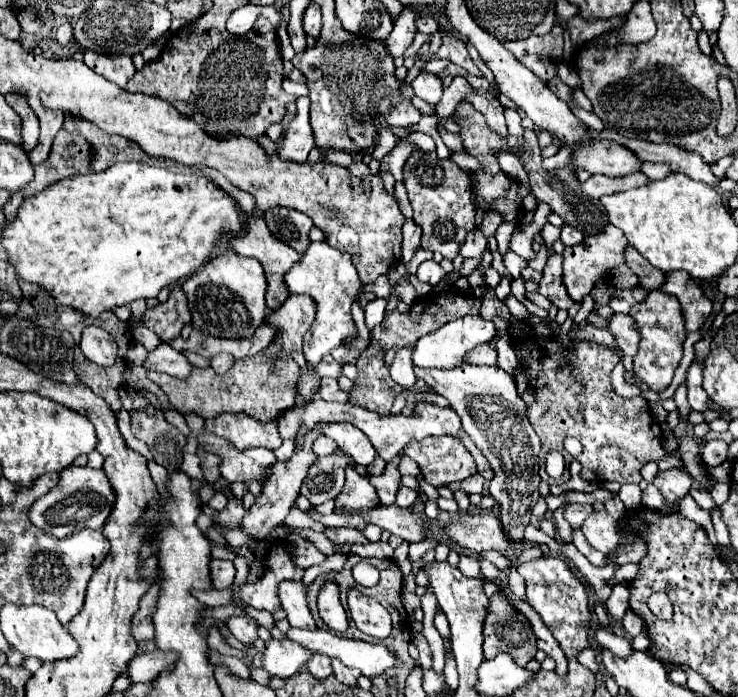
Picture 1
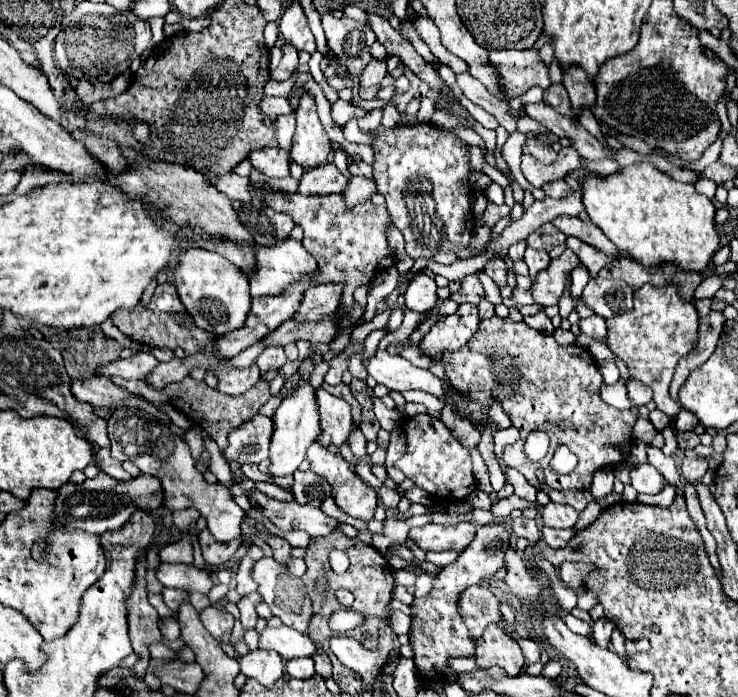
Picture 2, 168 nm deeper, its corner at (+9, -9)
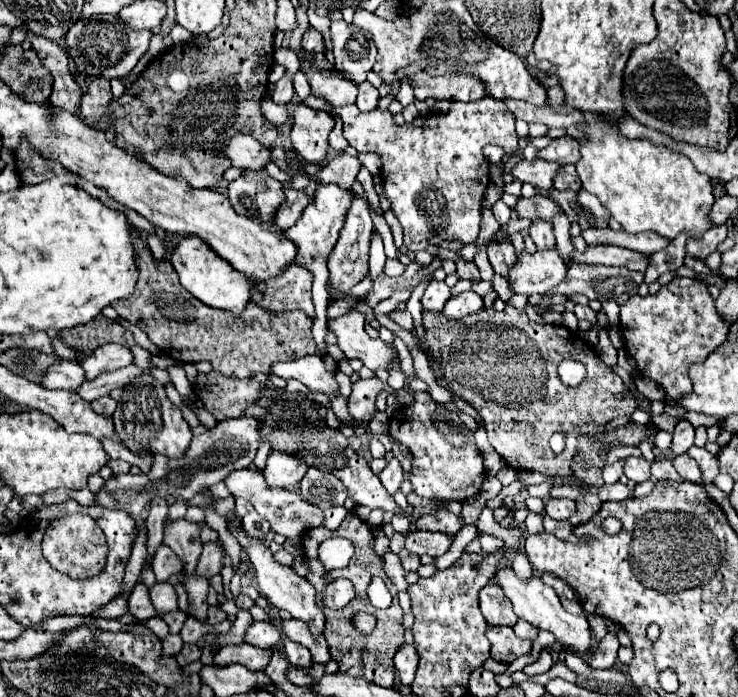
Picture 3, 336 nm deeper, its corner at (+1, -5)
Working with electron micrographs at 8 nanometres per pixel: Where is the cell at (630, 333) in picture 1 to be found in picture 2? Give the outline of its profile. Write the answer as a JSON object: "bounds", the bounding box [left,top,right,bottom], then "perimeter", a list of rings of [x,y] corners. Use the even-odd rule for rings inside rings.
{"bounds":[579,314,607,340],"perimeter":[[[597,314],[589,316],[589,318],[583,318],[579,320],[579,328],[583,334],[591,336],[593,340],[603,340],[607,336],[607,326],[605,326],[605,320]]]}

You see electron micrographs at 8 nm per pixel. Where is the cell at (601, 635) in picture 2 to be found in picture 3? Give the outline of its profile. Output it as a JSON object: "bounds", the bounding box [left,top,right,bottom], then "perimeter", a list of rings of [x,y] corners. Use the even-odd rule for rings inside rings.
{"bounds":[587,632,619,668],"perimeter":[[[609,632],[599,640],[597,650],[591,656],[587,656],[587,664],[591,668],[613,668],[617,662],[617,650],[619,650],[619,640],[615,634]]]}

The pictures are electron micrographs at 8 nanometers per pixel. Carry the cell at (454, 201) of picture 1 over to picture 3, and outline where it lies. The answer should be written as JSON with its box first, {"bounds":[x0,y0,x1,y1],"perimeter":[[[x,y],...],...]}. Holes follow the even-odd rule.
{"bounds":[303,93,519,252],"perimeter":[[[312,93],[303,103],[314,109],[333,110],[343,122],[343,136],[357,152],[375,152],[381,156],[383,194],[391,200],[391,208],[405,230],[405,244],[411,252],[427,250],[431,242],[439,242],[439,240],[461,242],[461,244],[469,244],[477,240],[479,222],[481,222],[481,202],[489,186],[489,162],[483,158],[481,150],[487,144],[497,144],[507,152],[507,156],[511,156],[519,146],[519,138],[515,134],[515,118],[511,118],[503,102],[489,96],[477,102],[451,102],[447,114],[417,116],[417,120],[405,124],[395,124],[391,112],[387,110],[375,108],[371,112],[361,112],[355,104],[335,108]]]}

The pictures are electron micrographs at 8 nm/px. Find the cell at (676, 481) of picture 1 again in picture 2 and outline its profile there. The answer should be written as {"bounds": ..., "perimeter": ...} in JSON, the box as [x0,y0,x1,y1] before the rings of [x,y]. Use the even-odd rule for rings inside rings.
{"bounds":[631,464,667,494],"perimeter":[[[643,464],[643,466],[635,466],[631,472],[631,486],[637,492],[647,492],[647,494],[657,494],[667,486],[667,480],[657,472],[655,466],[651,464]]]}

